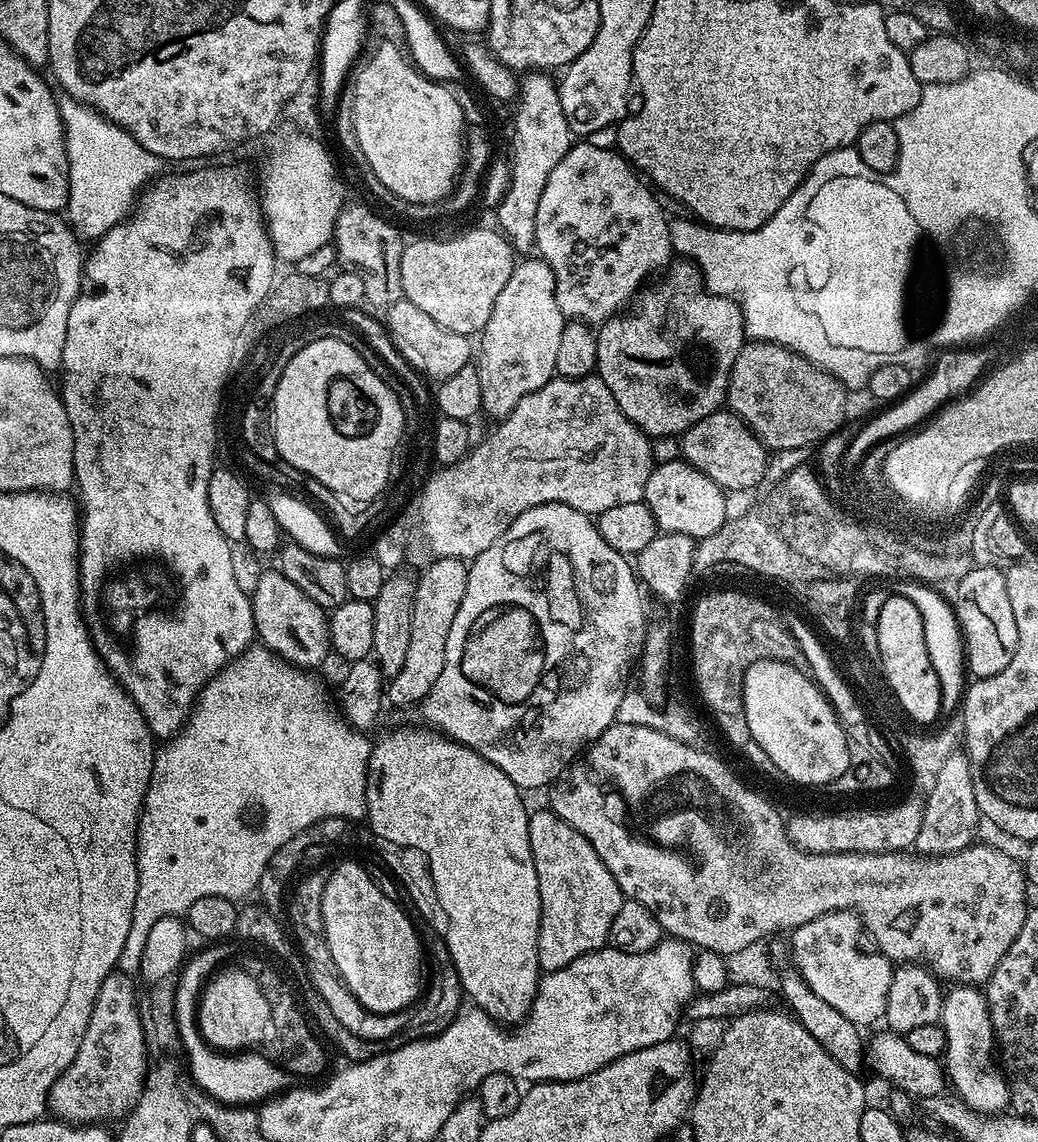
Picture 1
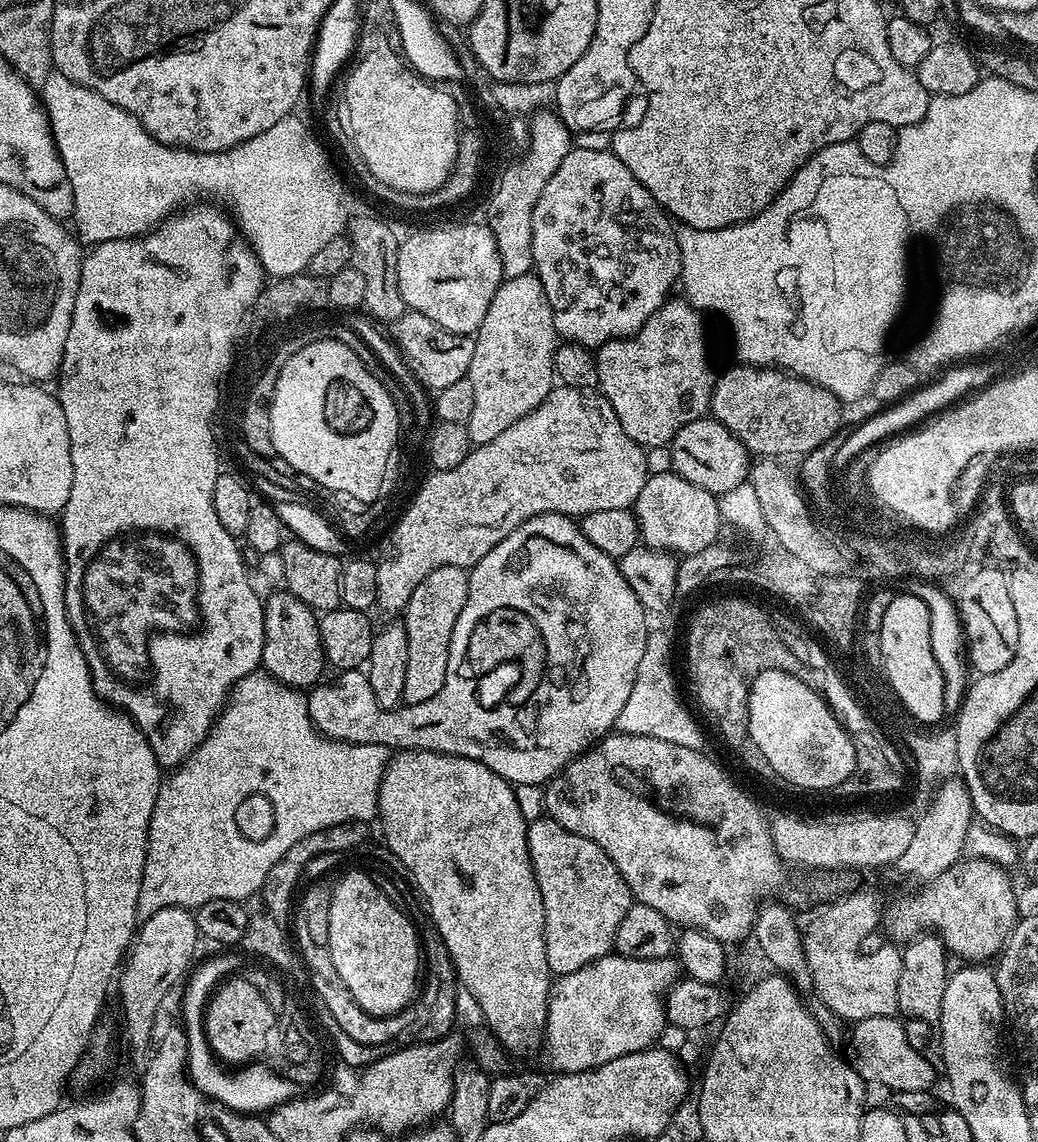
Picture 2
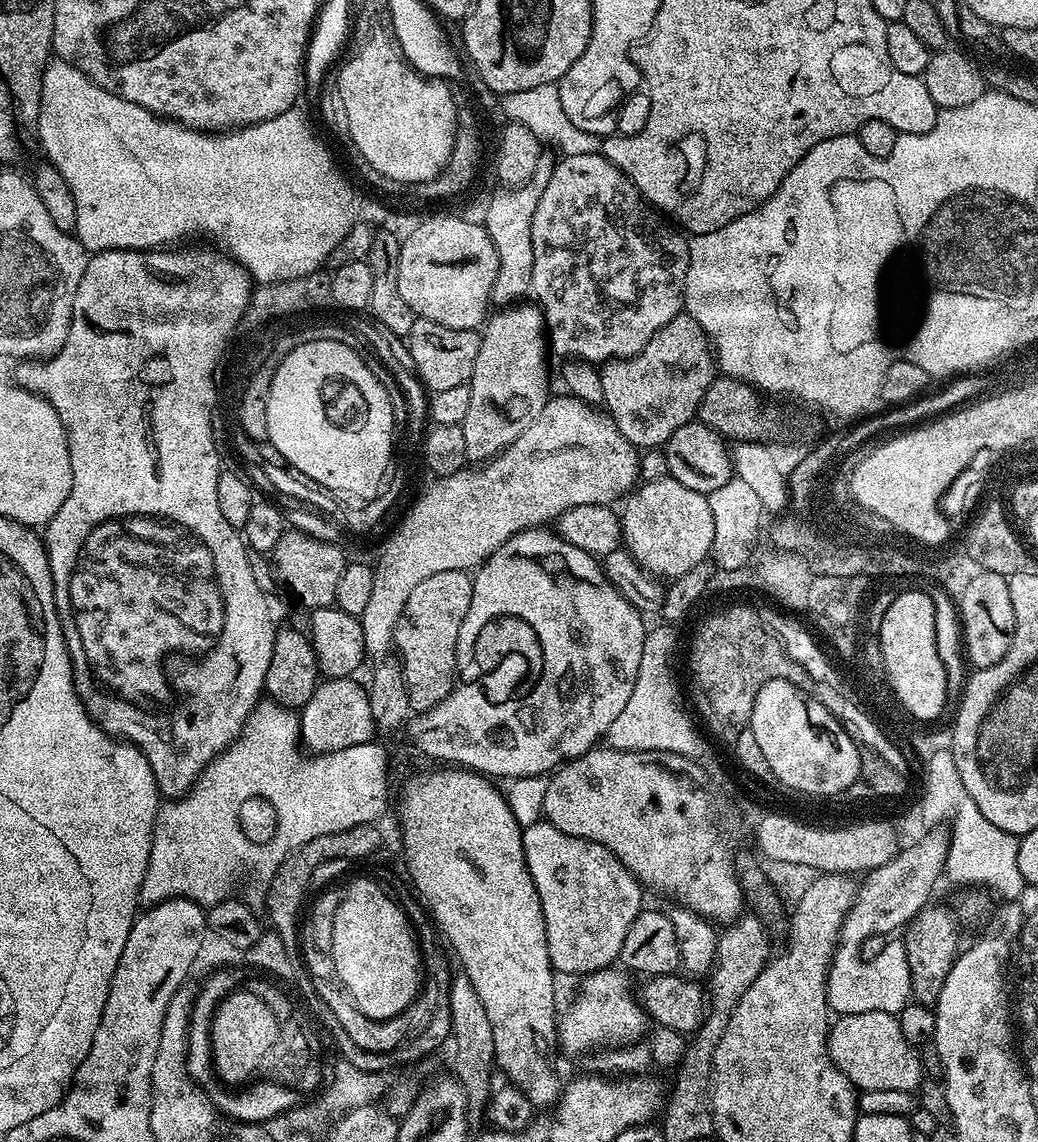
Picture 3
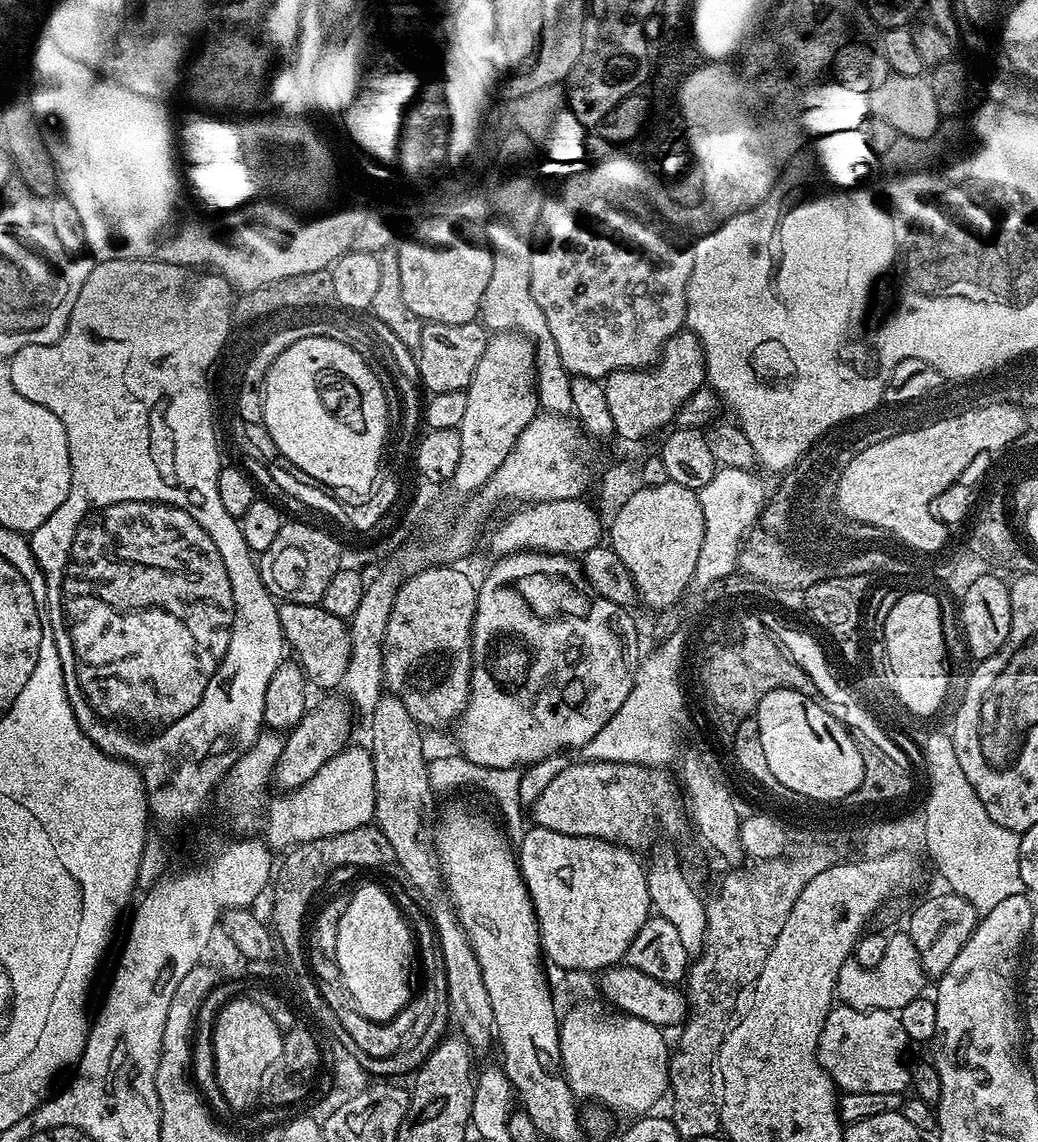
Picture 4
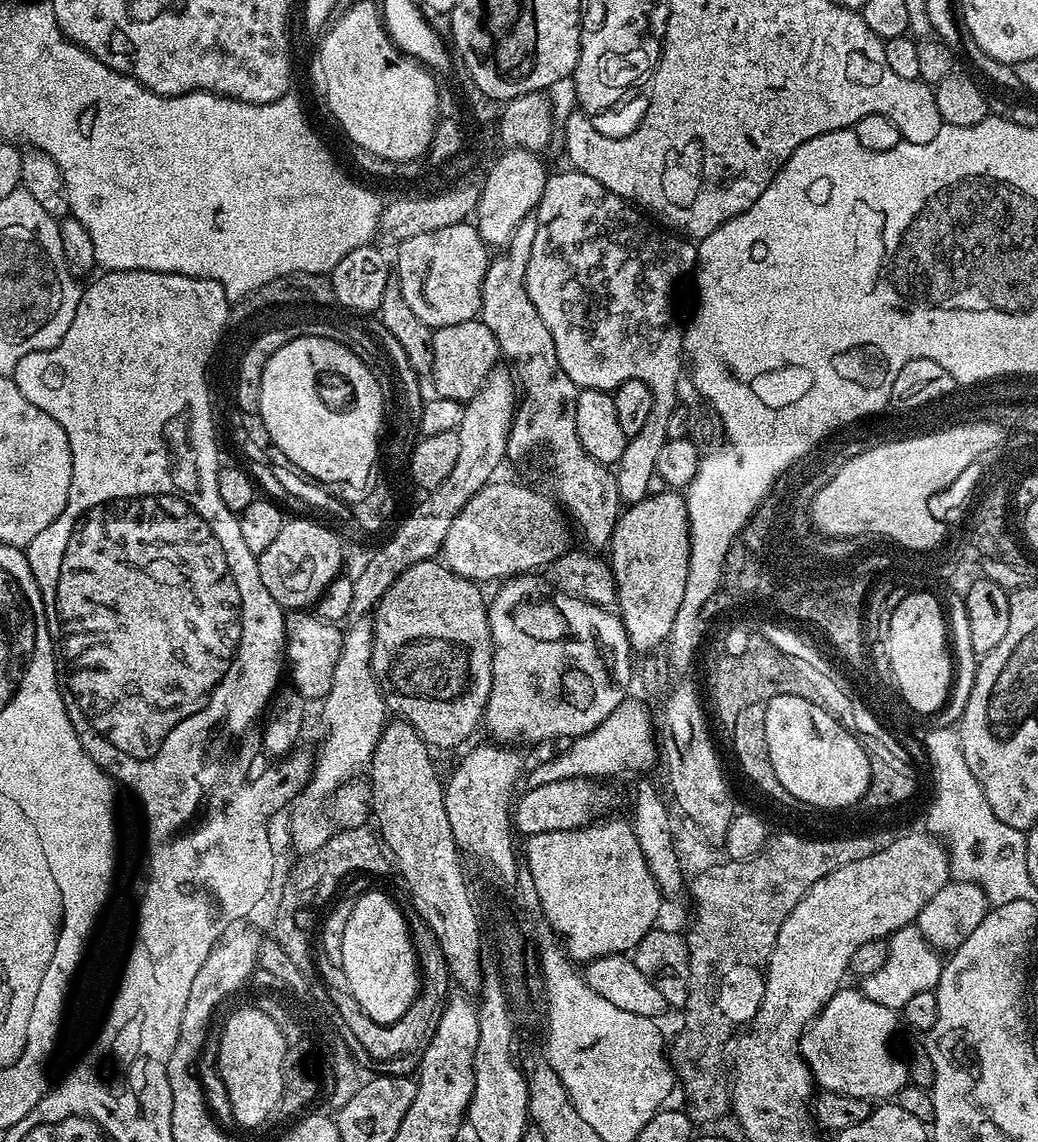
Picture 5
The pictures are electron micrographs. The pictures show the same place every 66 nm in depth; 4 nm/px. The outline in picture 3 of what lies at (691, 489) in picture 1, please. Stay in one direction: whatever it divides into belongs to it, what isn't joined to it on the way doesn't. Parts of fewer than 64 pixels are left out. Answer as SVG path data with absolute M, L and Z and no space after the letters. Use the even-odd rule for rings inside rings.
M667 475L654 481L643 481L624 502L624 512L619 513L622 544L646 573L656 578L675 578L709 559L714 538L714 518L705 493L690 490L690 486L682 486L682 482Z

